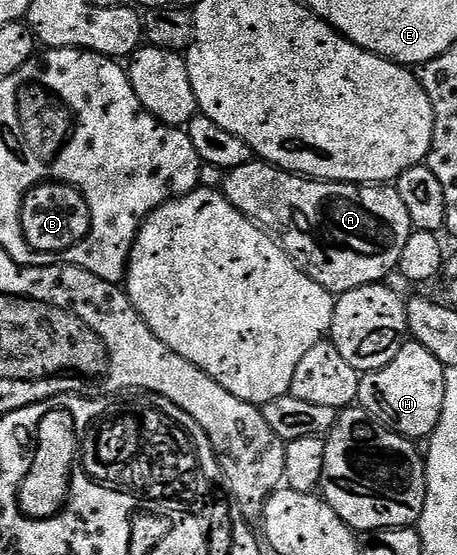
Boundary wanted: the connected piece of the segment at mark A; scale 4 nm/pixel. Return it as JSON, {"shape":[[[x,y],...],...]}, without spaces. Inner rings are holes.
{"shape":[[[258,158],[245,166],[230,169],[224,176],[227,177],[221,191],[228,202],[276,237],[291,261],[325,291],[342,294],[366,284],[378,284],[398,269],[401,250],[405,250],[405,242],[409,242],[413,231],[409,210],[405,210],[405,202],[401,202],[398,187],[312,180]]]}

